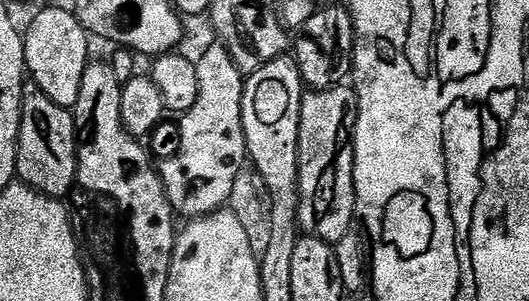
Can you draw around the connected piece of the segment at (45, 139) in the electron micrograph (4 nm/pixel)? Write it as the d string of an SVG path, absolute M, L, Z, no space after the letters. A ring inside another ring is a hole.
M25 81L18 128L16 178L52 198L67 199L76 184L77 145L73 111L56 104L36 82Z

